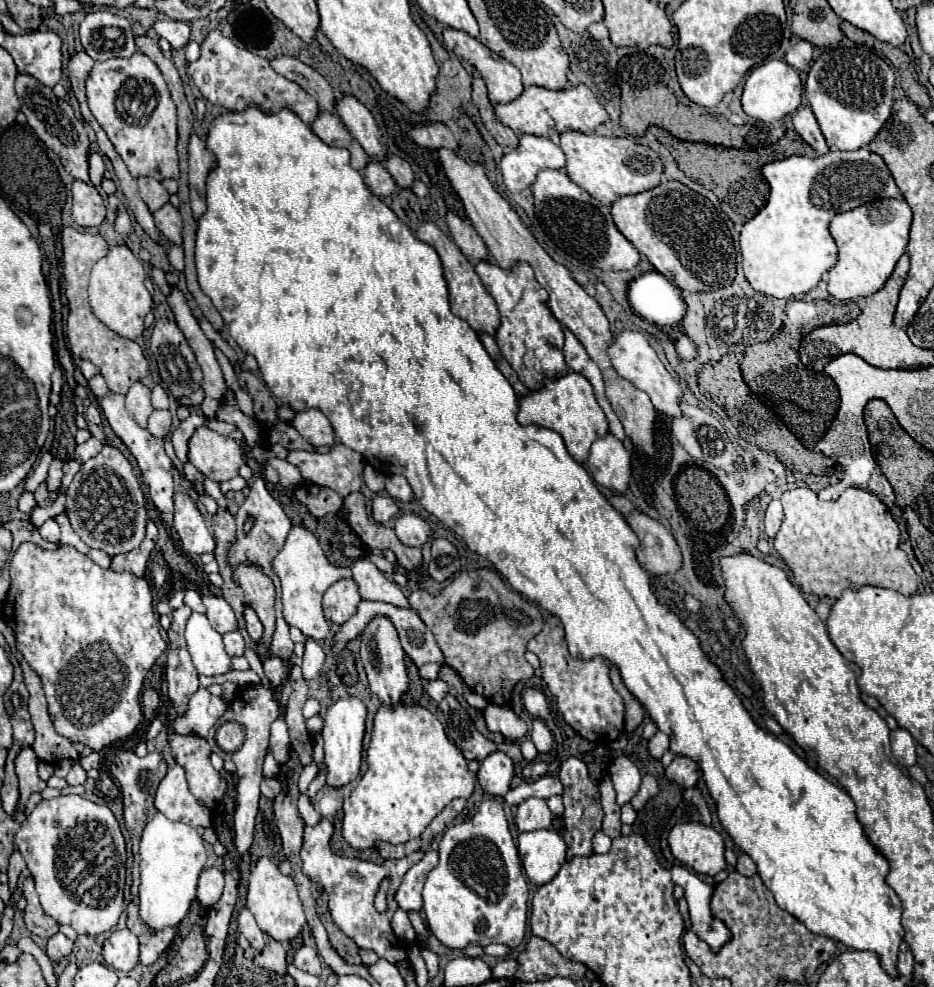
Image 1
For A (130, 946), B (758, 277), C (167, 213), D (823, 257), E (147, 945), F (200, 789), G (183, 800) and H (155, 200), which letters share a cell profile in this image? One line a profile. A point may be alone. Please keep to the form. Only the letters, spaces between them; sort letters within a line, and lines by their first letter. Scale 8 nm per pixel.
A
B D
C
E
F
G
H

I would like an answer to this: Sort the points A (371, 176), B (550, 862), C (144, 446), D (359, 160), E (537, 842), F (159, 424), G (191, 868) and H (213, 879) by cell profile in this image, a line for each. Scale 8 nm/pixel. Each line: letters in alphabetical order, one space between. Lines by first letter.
A
B E
C
D
F
G
H

